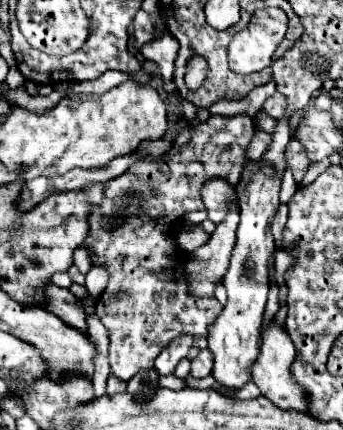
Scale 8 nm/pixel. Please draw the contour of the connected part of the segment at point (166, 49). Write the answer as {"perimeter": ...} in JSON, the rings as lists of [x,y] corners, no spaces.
{"perimeter":[[[163,34],[163,38],[159,38],[157,42],[149,42],[147,46],[141,46],[139,52],[145,56],[145,60],[155,62],[159,66],[163,82],[171,82],[173,62],[179,52],[179,42],[175,42],[169,34]]]}

